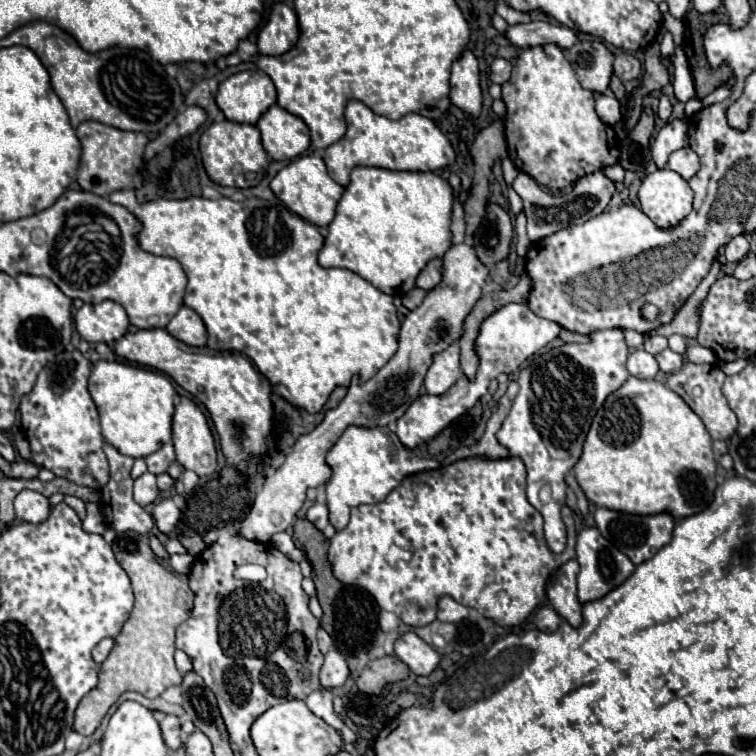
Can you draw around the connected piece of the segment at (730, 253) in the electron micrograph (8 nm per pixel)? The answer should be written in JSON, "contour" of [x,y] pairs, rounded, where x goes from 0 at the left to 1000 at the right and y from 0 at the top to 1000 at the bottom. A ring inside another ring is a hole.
{"contour":[[[984,310],[971,312],[960,325],[958,325],[958,339],[963,347],[979,347],[981,341],[987,341],[987,336],[992,333],[992,323],[987,317]]]}

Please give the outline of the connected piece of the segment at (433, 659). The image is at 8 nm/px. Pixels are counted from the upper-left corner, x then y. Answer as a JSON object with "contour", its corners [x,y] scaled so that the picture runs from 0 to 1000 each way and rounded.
{"contour":[[[537,836],[534,841],[529,841],[521,849],[521,862],[553,894],[569,892],[582,876],[582,865],[548,836]]]}

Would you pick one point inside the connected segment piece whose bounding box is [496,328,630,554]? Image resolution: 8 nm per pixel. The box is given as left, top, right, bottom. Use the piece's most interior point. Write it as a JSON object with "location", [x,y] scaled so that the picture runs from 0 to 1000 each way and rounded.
{"location":[741,517]}

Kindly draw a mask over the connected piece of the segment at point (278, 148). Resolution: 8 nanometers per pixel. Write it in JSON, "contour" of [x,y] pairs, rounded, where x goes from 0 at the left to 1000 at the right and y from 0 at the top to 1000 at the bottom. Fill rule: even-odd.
{"contour":[[[368,138],[357,140],[341,159],[347,193],[360,212],[386,212],[410,196],[410,177],[405,164],[373,146]]]}

